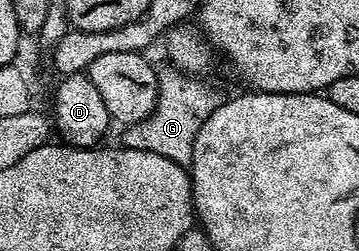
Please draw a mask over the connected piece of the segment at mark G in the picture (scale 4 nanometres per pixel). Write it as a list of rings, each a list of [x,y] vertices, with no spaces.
[[[175,67],[161,68],[157,75],[157,100],[152,111],[145,119],[123,130],[120,145],[129,150],[157,152],[179,165],[190,165],[197,132],[219,103],[218,96],[202,82],[202,79],[183,74]]]

